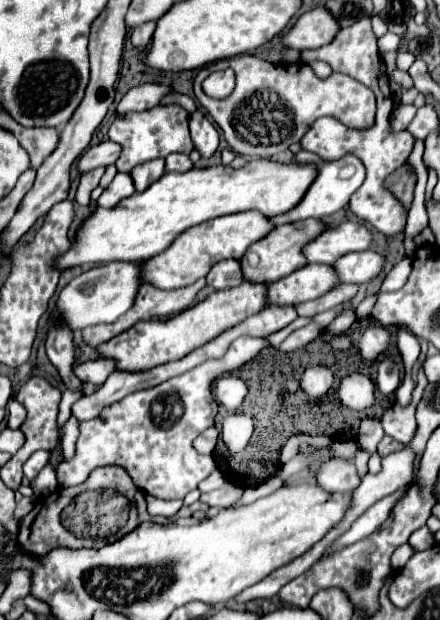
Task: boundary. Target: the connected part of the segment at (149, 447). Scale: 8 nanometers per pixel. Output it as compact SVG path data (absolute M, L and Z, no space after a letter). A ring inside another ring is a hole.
M241 336L237 338L227 354L219 360L209 360L193 370L189 370L187 374L181 374L177 378L171 378L167 382L163 382L161 386L155 386L153 390L141 390L141 392L135 392L135 394L129 394L129 436L125 436L123 442L117 442L117 402L107 406L95 420L89 420L89 422L81 422L79 424L79 438L77 438L77 450L75 450L75 456L71 460L61 460L55 468L57 472L57 480L59 480L59 486L61 488L67 488L67 486L79 486L87 480L87 476L91 474L91 470L95 470L97 466L107 466L107 464L117 464L117 466L123 466L127 470L127 474L131 474L133 482L153 494L155 498L161 498L161 500L183 500L185 494L189 494L191 490L197 488L197 484L201 480L205 480L211 472L217 470L217 465L214 458L211 456L203 456L199 454L195 448L193 448L193 440L205 430L205 428L211 428L213 426L213 420L215 420L215 414L217 414L217 402L213 400L211 396L211 382L221 376L223 372L233 372L237 370L239 366L243 366L245 362L249 362L251 358L255 358L263 348L267 346L267 342L263 338L247 338L247 336Z

